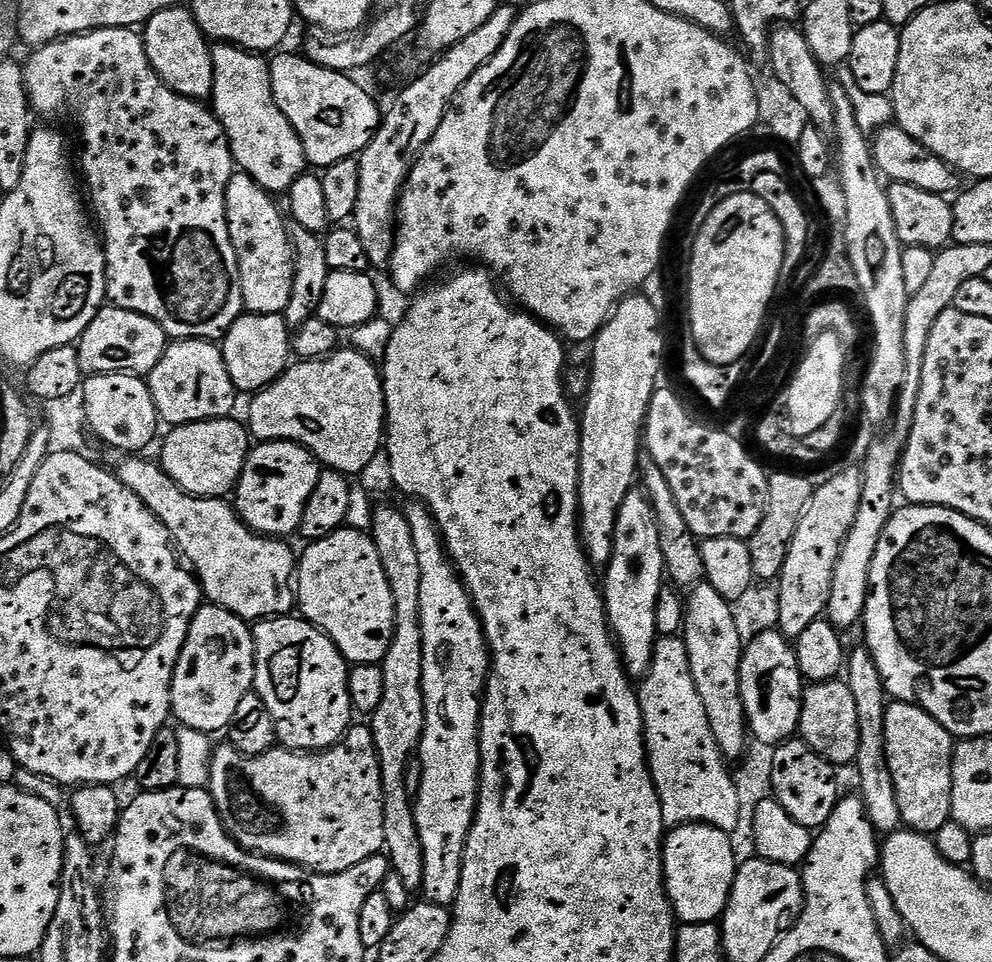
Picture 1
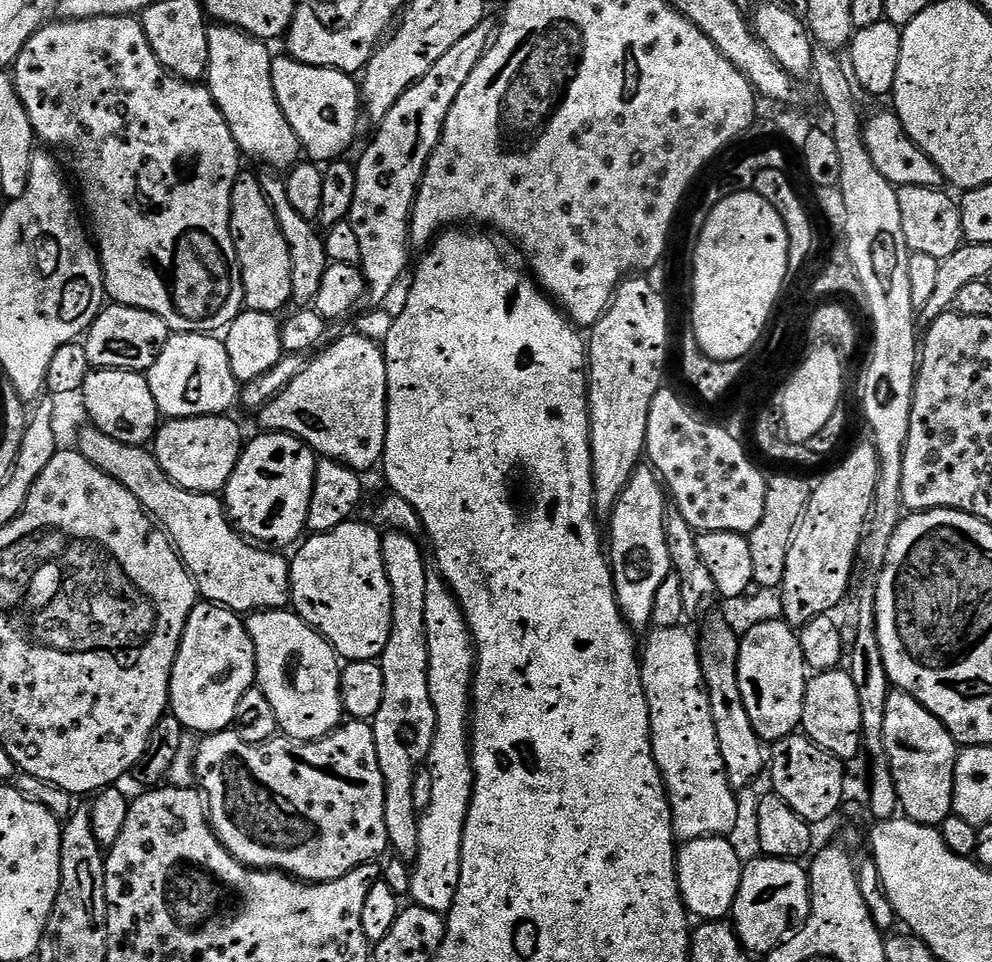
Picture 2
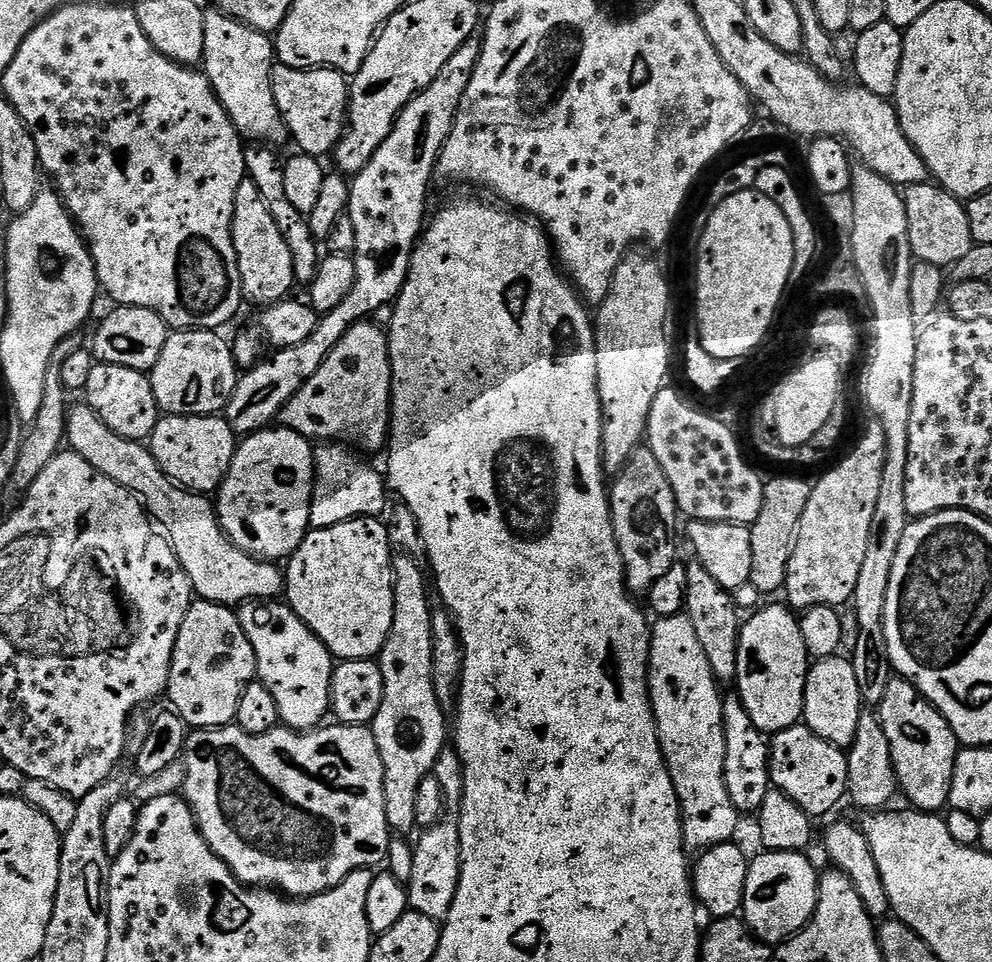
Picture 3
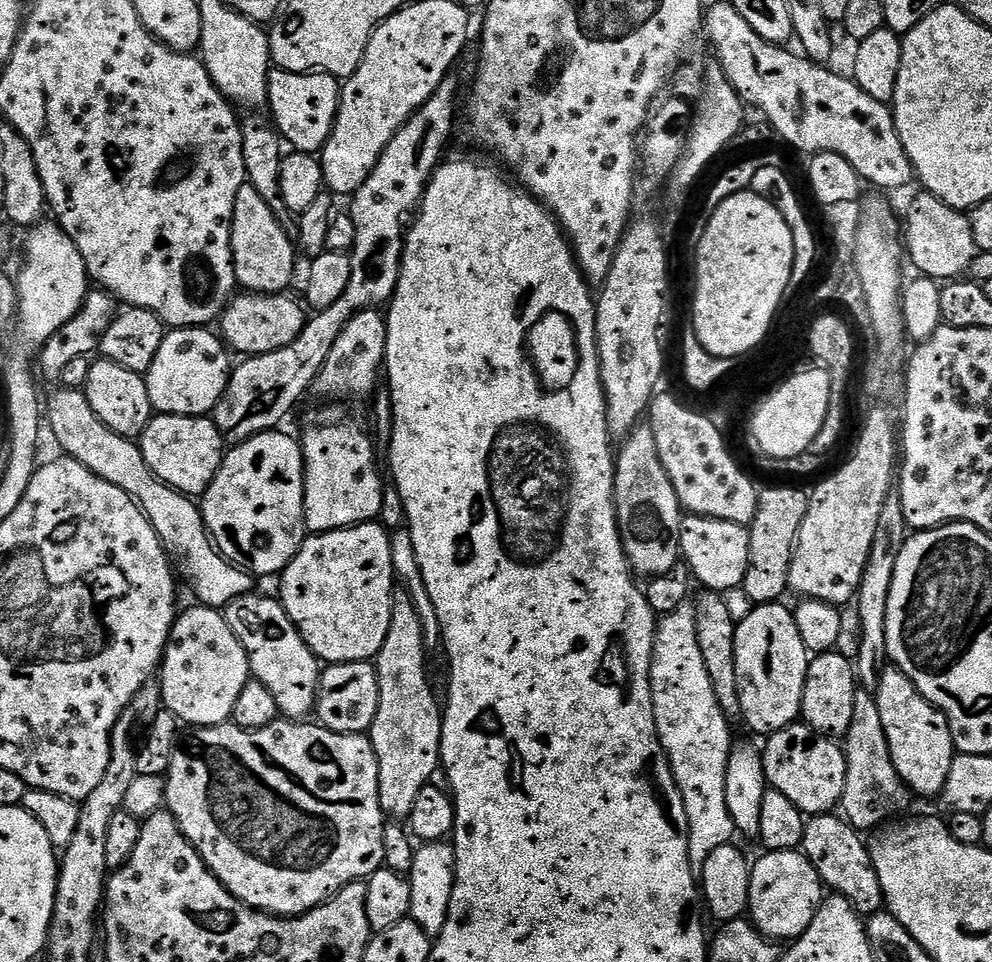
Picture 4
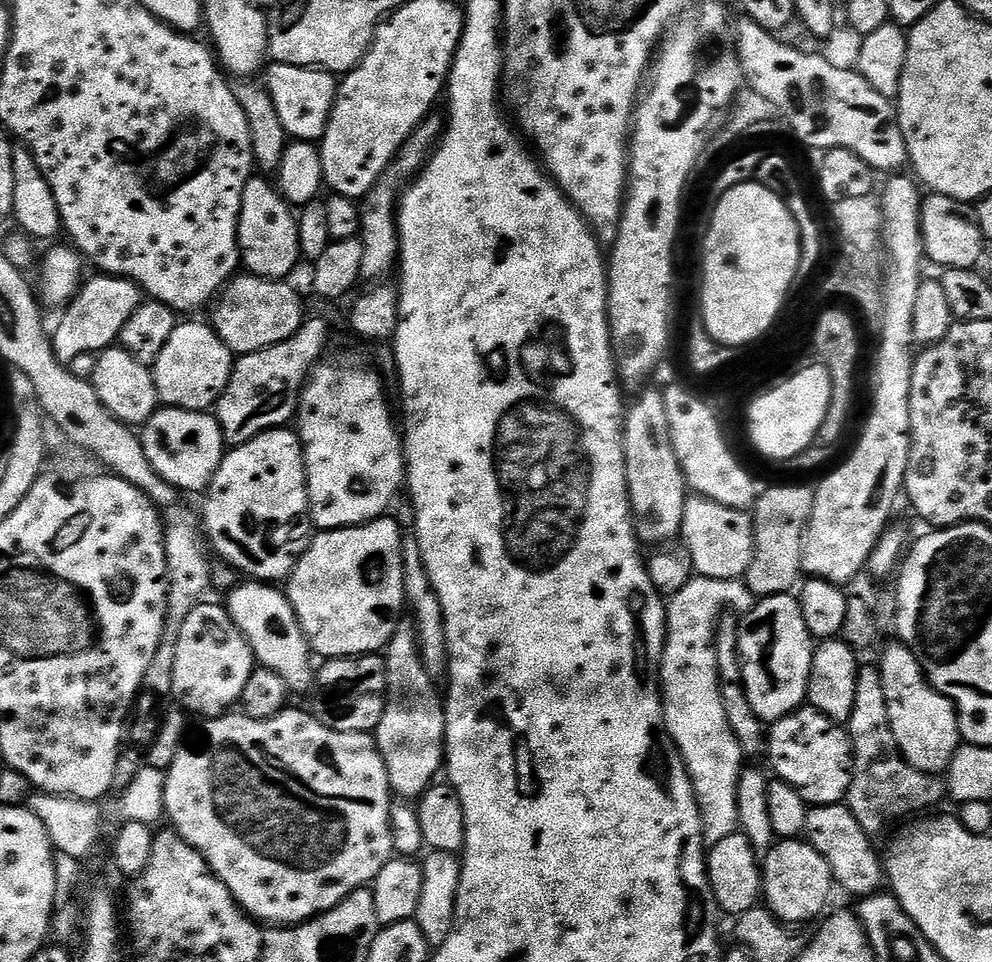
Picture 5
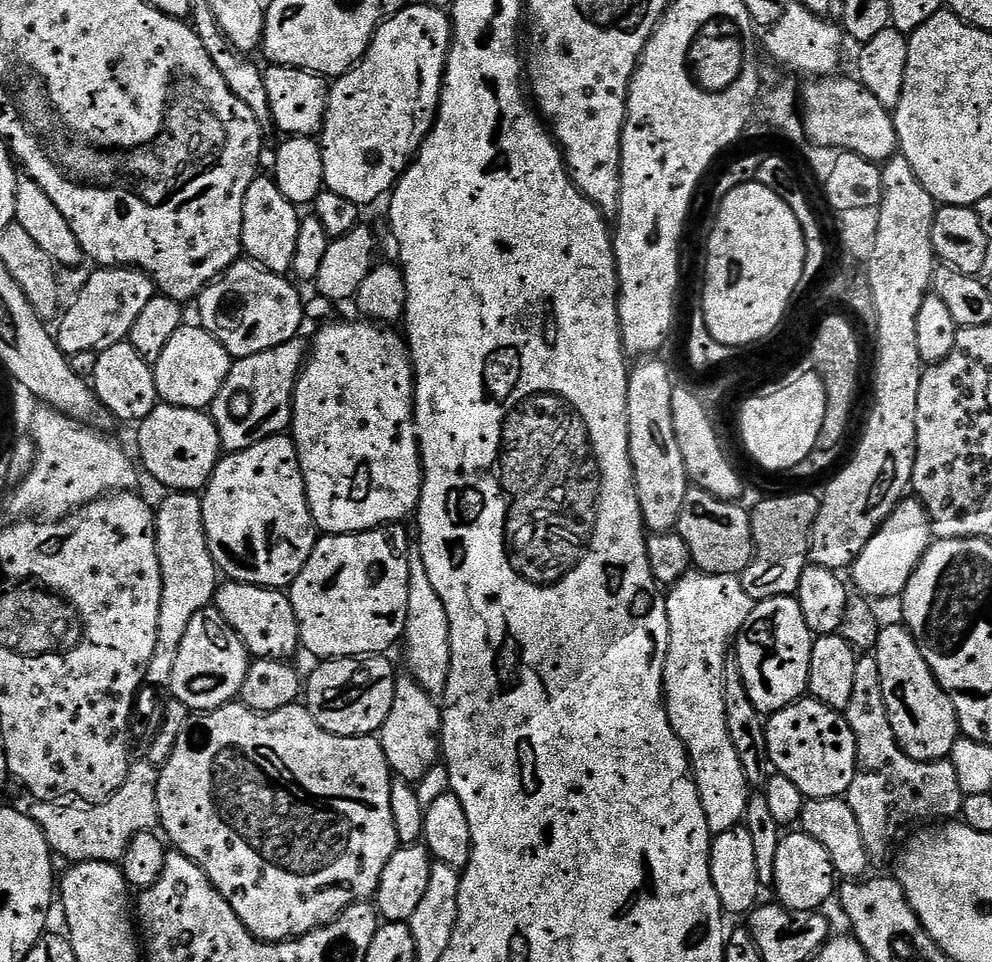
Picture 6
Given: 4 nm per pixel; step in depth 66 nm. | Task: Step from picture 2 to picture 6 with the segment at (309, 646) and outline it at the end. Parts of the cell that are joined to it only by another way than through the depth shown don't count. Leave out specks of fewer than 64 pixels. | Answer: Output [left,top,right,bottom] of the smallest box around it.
[214,582,301,660]

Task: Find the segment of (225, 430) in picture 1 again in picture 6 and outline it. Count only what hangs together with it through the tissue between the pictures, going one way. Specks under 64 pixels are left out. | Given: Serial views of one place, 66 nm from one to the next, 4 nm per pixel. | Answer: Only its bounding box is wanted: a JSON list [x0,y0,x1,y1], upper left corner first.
[138,402,222,492]

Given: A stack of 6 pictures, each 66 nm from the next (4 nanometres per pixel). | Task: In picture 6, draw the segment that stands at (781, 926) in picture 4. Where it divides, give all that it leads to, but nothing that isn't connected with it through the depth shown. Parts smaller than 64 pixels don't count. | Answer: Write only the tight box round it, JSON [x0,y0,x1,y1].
[772,830,838,912]

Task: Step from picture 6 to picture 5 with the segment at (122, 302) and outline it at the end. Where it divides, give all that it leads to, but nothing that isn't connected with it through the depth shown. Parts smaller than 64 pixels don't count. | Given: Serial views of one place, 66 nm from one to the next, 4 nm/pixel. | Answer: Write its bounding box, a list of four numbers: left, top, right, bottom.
[52,274,143,366]

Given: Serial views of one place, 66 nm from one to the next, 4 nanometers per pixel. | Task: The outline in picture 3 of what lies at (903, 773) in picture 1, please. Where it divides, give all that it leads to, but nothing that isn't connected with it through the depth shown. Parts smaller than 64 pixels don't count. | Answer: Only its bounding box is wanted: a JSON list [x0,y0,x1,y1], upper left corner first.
[878,678,958,813]

